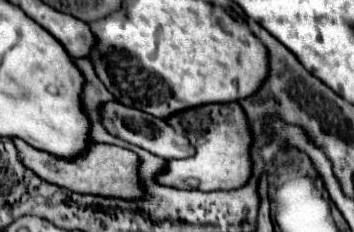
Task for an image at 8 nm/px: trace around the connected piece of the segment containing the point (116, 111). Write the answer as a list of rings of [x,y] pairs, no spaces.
[[[108,102],[102,110],[102,118],[104,118],[104,126],[108,128],[108,132],[112,132],[114,136],[118,138],[124,138],[128,140],[130,144],[136,144],[160,158],[188,158],[188,156],[194,156],[194,146],[190,144],[190,140],[178,132],[174,132],[174,128],[170,124],[166,124],[166,120],[160,120],[152,114],[146,114],[142,110],[136,110],[136,108],[128,108],[128,106],[122,106],[118,102]]]

